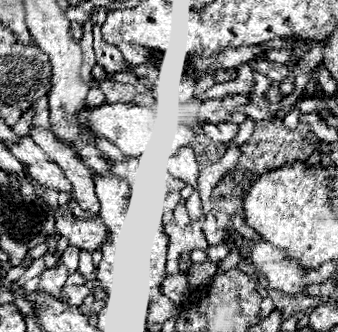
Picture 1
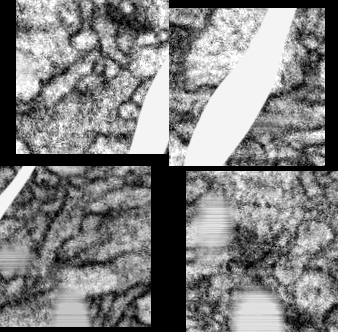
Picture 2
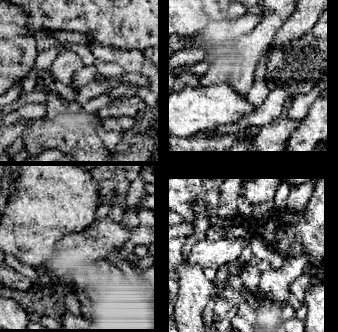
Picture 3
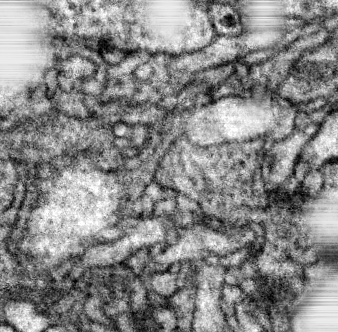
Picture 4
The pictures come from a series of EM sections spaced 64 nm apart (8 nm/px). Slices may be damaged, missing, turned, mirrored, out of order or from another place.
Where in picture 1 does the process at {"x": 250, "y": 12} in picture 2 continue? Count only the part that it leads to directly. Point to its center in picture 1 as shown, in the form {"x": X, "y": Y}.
{"x": 288, "y": 205}

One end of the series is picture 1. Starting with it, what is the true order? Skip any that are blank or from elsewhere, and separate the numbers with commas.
1, 3, 4, 2

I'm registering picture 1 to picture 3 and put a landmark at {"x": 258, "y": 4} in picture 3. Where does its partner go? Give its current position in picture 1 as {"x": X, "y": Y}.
{"x": 65, "y": 19}

